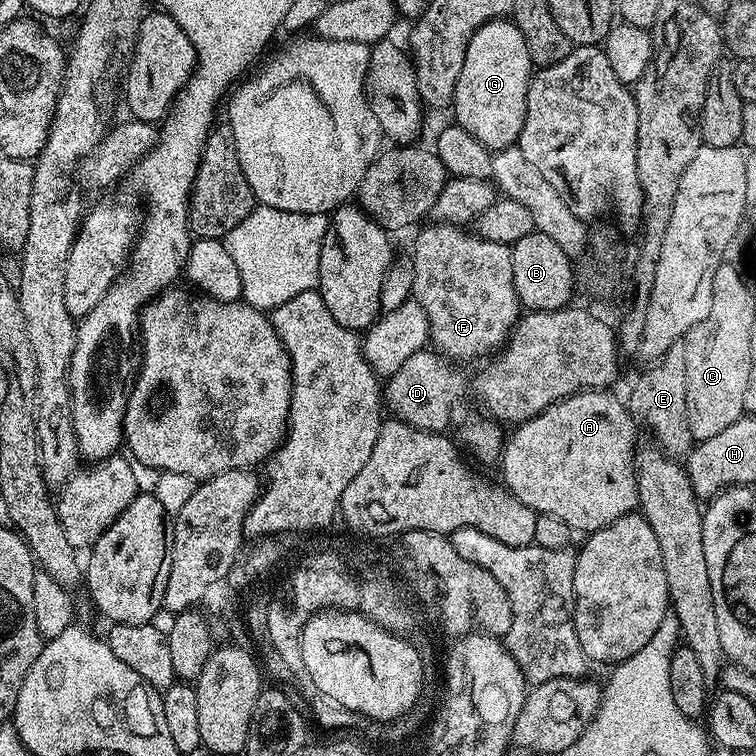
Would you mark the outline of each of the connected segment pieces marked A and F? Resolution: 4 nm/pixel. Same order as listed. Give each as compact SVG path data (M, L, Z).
M585 390L576 392L572 396L567 396L564 400L556 400L550 405L545 412L540 412L534 418L525 420L524 423L515 425L511 429L510 435L505 439L502 445L500 459L498 461L498 469L504 475L502 479L503 487L514 494L514 498L518 498L518 502L526 502L526 506L530 506L537 514L545 516L553 516L554 518L562 518L562 522L566 522L566 526L571 528L573 533L591 534L599 530L602 526L610 526L610 522L614 522L618 518L635 513L637 511L640 499L638 498L638 486L636 485L636 461L638 459L638 443L636 444L636 431L638 425L632 418L631 412L628 411L628 405L623 399L620 400L615 396L612 390Z
M428 222L420 230L410 253L414 266L412 299L426 310L431 347L453 362L479 361L499 352L522 315L514 288L511 247L486 242L475 231L454 224Z

